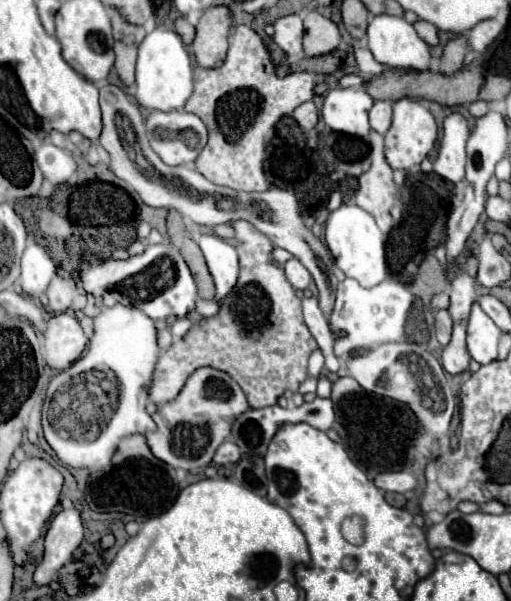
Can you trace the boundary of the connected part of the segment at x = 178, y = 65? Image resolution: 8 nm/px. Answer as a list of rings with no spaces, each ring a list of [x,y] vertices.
[[[155,28],[139,46],[135,100],[149,110],[183,110],[193,92],[193,66],[181,36],[167,28]]]

